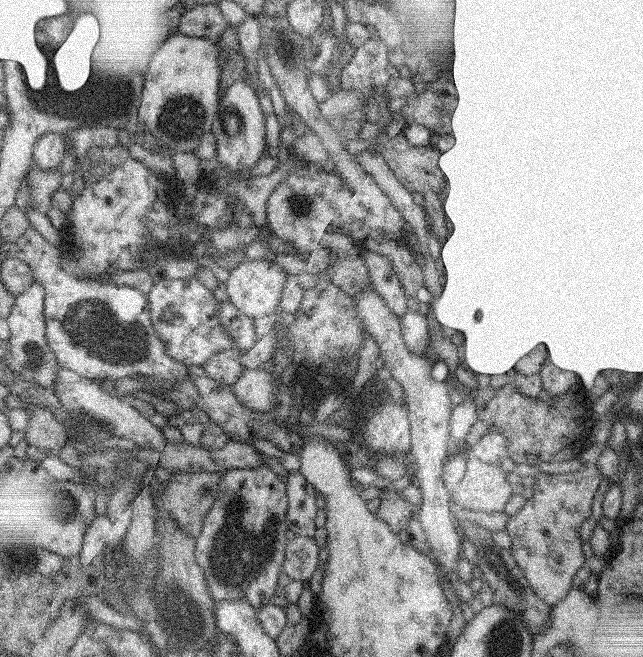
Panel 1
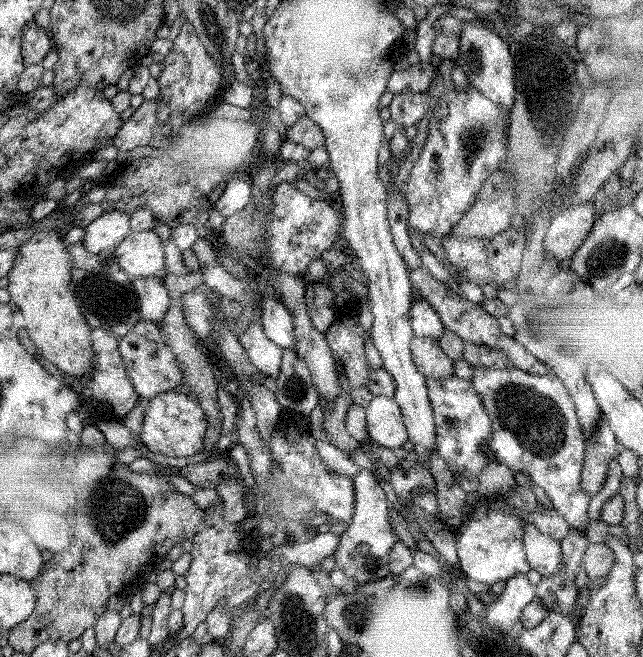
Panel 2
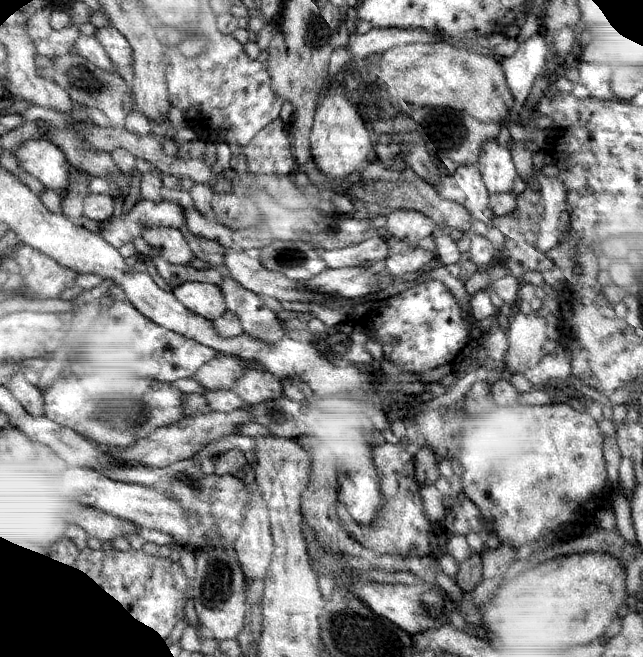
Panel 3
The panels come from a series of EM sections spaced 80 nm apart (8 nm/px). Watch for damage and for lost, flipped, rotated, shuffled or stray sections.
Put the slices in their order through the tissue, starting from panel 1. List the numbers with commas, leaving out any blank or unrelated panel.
1, 2, 3

